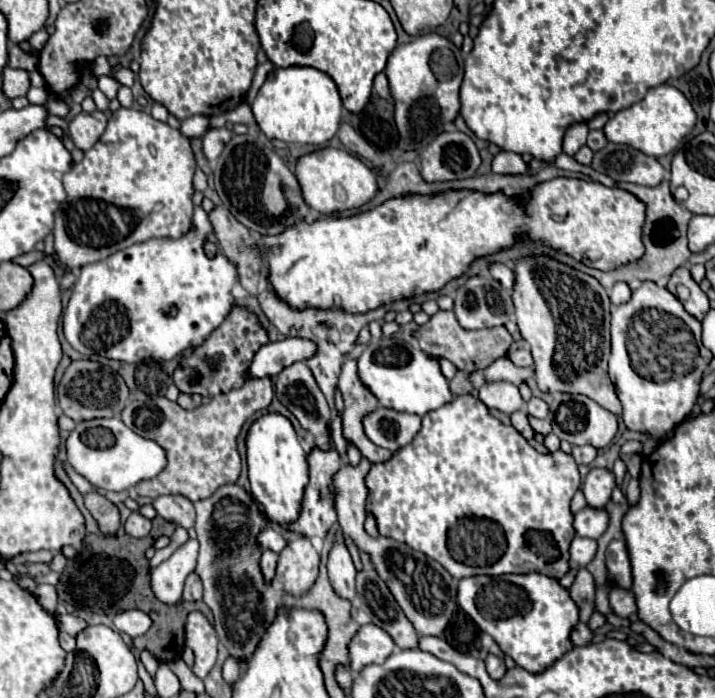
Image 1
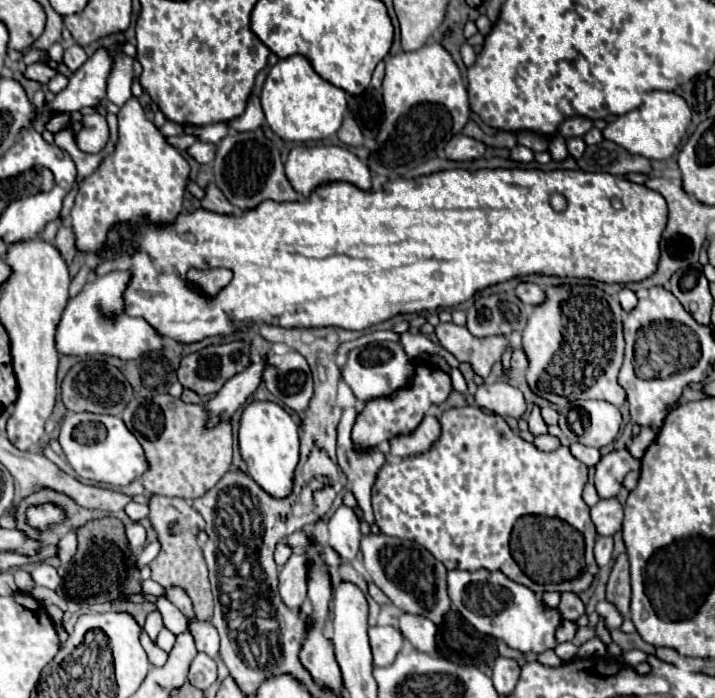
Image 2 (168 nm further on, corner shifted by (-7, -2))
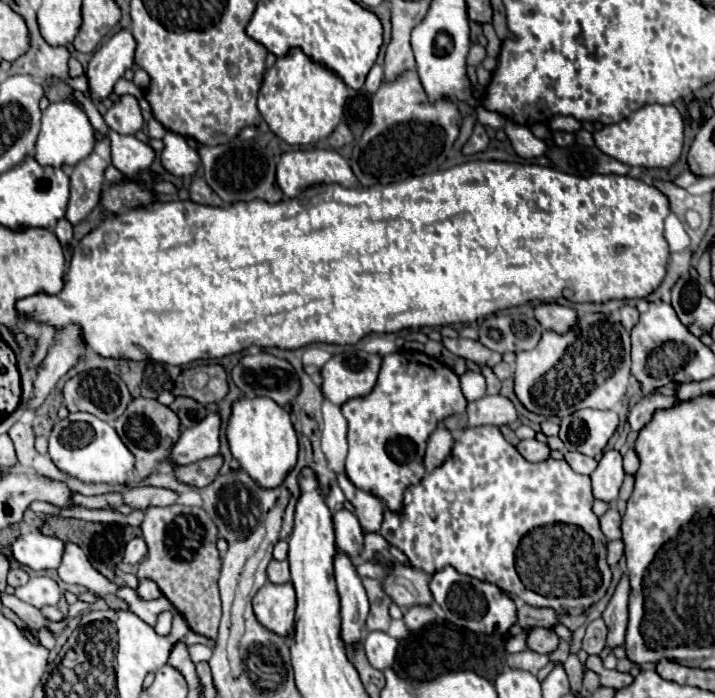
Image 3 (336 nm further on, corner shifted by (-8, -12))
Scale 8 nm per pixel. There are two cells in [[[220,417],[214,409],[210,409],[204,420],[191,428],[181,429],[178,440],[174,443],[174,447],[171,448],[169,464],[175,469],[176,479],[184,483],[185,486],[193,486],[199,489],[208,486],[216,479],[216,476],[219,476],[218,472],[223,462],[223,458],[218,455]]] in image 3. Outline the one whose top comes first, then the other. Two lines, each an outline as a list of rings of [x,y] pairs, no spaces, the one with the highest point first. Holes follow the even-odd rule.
[[[210,409],[204,420],[191,428],[181,429],[178,440],[171,448],[169,464],[178,468],[218,455],[220,417],[214,409]]]
[[[220,455],[199,460],[186,466],[180,466],[175,469],[175,477],[180,480],[185,486],[193,486],[202,488],[211,484],[216,476],[219,476],[220,467],[222,466],[223,458]]]

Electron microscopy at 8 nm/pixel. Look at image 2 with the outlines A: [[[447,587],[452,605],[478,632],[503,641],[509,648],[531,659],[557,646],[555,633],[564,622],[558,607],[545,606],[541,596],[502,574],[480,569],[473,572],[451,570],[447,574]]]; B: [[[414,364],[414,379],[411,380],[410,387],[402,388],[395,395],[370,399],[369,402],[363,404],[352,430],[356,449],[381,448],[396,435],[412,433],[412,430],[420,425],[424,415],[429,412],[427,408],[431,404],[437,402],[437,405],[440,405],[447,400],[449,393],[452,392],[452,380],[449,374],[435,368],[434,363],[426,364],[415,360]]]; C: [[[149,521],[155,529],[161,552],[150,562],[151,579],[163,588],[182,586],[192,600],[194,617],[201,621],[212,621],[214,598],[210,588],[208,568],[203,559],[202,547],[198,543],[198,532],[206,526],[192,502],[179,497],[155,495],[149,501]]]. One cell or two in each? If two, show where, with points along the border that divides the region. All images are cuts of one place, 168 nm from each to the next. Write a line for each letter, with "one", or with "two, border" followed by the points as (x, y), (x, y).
A: one
B: one
C: one

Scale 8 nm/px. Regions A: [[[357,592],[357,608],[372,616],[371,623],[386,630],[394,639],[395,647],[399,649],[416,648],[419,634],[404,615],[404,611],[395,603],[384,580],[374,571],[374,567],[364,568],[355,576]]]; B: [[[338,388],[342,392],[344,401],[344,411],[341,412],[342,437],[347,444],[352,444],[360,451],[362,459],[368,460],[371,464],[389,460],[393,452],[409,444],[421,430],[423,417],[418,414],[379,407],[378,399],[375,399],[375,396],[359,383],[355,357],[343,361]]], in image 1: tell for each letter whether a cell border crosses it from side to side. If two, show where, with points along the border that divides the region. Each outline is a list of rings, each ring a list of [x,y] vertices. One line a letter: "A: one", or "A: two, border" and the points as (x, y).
A: one
B: two, border (378, 406), (363, 419), (365, 435), (371, 441), (381, 447), (385, 447), (392, 453)

